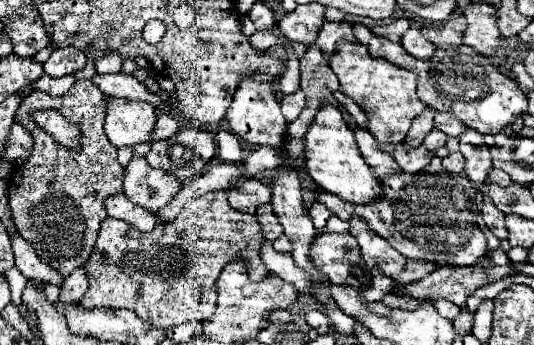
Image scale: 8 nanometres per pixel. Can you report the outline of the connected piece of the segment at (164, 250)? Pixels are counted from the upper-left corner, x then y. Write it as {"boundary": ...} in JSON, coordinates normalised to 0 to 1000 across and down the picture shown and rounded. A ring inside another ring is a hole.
{"boundary":[[[419,554],[356,577],[322,646],[300,646],[281,675],[255,670],[240,646],[202,629],[191,641],[180,716],[172,722],[172,739],[157,768],[169,832],[154,861],[150,884],[157,896],[176,890],[243,896],[266,930],[277,930],[292,954],[315,954],[322,942],[352,930],[390,930],[404,884],[404,832],[401,832],[404,809],[431,757],[453,745],[461,757],[468,812],[474,817],[487,817],[487,809],[504,797],[481,722],[491,693],[494,687],[487,675],[487,652],[479,652],[476,623],[434,606]]]}

